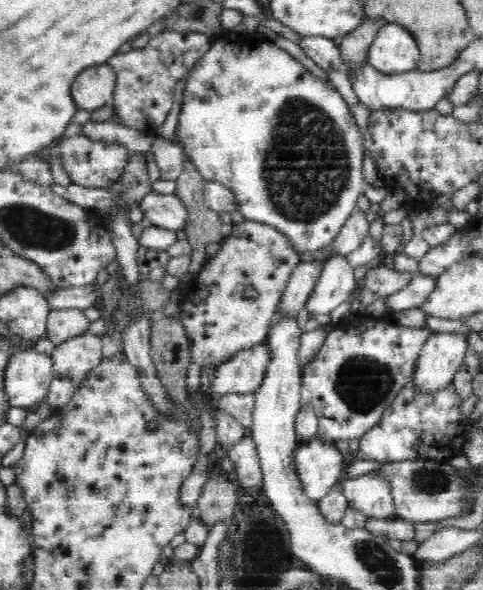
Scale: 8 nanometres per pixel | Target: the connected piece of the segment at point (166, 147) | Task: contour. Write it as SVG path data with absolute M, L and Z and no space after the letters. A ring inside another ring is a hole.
M158 137L151 144L150 150L161 172L161 180L177 182L186 169L182 147L175 142Z

